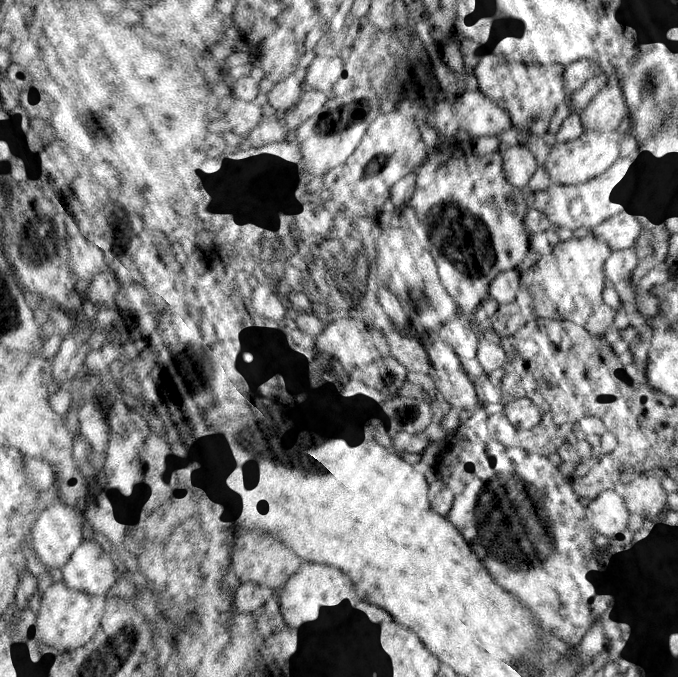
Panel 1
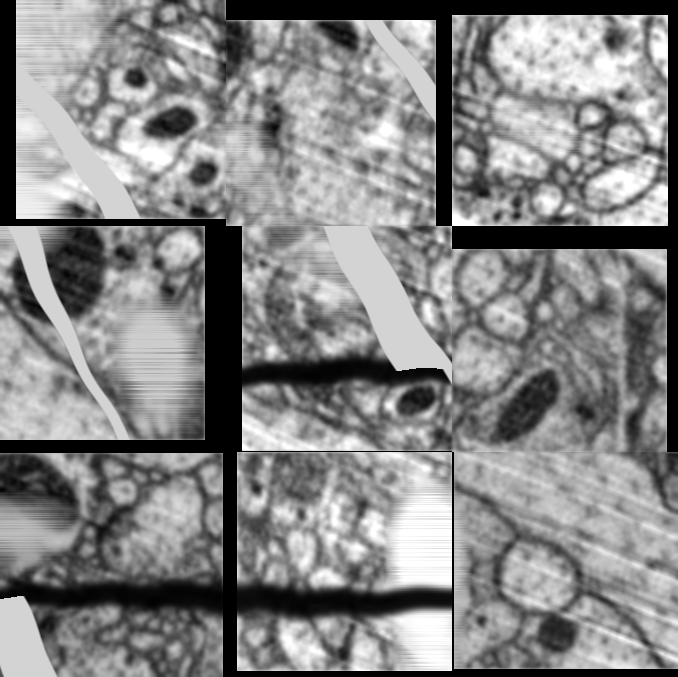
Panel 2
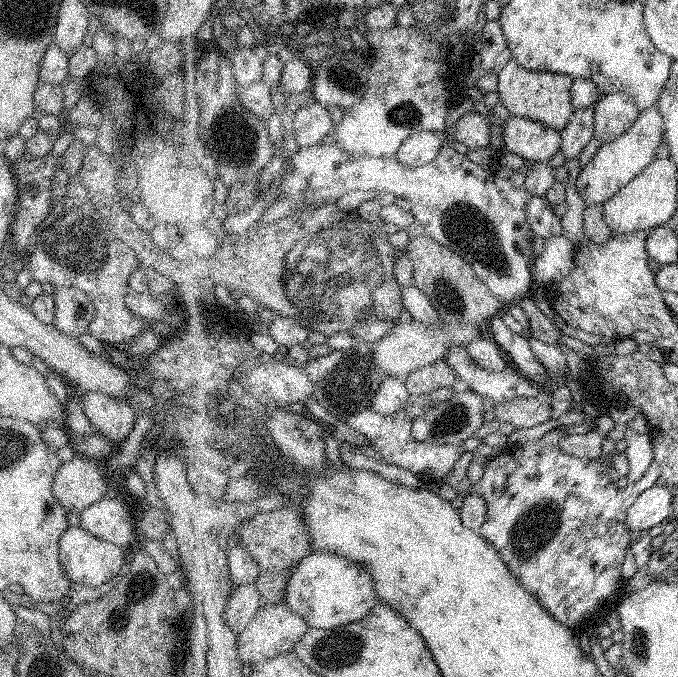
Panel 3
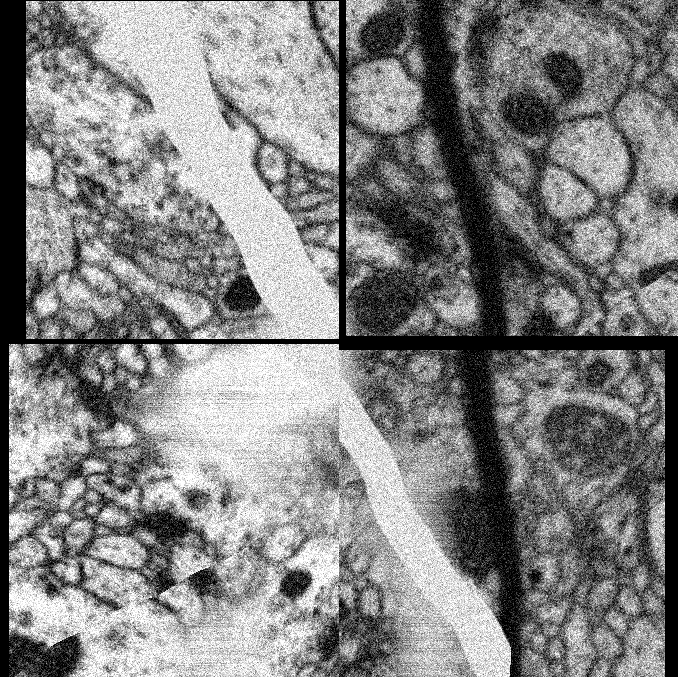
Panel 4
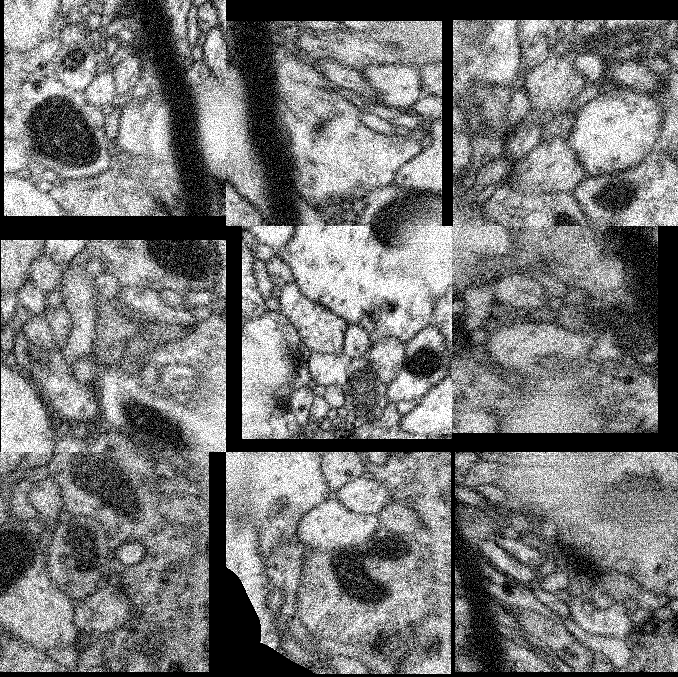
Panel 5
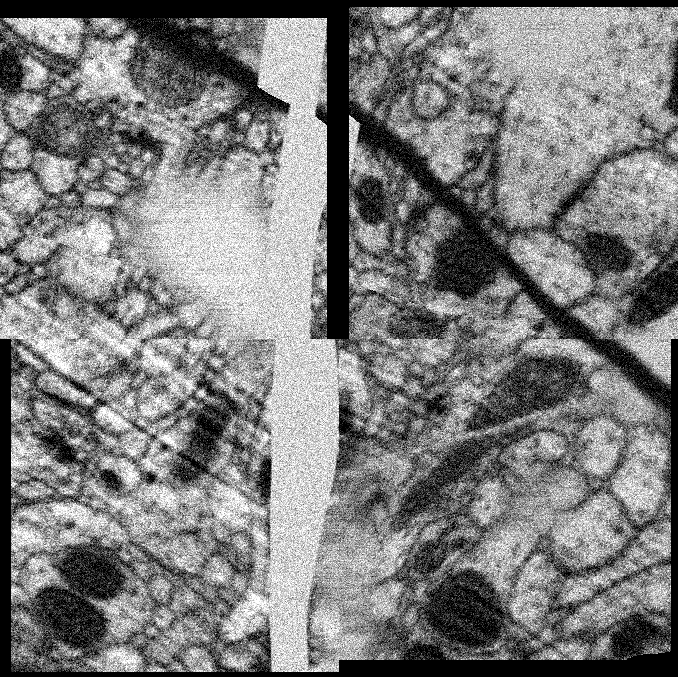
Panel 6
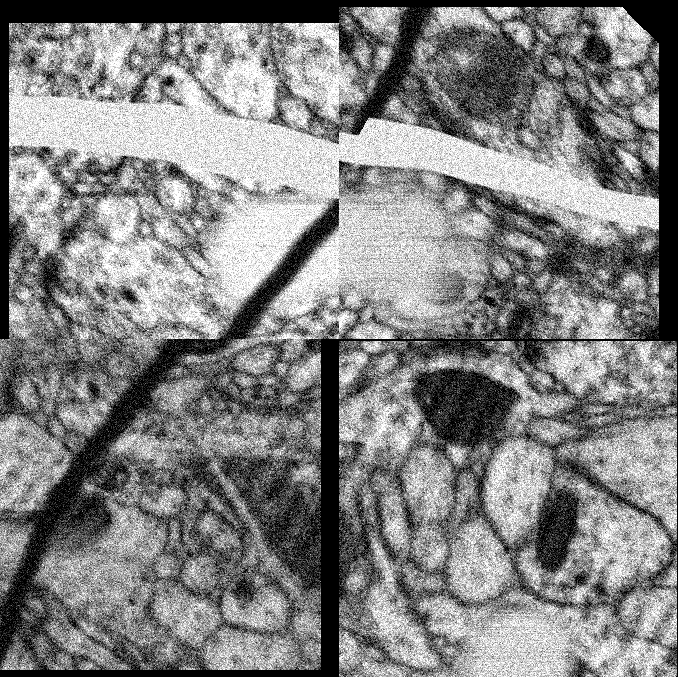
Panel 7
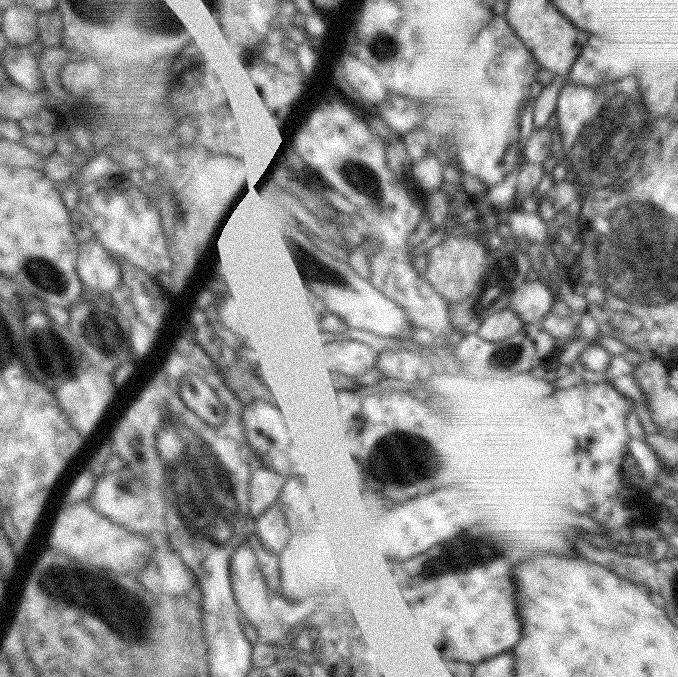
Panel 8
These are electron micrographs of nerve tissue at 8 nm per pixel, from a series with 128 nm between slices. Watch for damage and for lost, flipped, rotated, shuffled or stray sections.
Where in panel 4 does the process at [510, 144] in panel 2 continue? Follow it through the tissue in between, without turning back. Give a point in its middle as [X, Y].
[121, 550]

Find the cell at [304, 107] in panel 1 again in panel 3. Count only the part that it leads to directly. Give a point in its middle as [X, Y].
[312, 123]

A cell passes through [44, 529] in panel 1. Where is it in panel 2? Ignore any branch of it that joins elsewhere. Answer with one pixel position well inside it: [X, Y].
[481, 274]

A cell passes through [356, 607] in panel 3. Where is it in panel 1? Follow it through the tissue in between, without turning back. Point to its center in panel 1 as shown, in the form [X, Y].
[319, 599]

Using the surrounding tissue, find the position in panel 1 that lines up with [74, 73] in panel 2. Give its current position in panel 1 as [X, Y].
[281, 75]

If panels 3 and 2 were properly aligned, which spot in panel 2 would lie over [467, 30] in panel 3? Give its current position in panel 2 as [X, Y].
[456, 45]

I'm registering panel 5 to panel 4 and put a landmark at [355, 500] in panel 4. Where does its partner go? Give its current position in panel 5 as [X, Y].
[143, 164]

